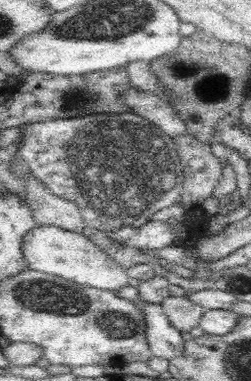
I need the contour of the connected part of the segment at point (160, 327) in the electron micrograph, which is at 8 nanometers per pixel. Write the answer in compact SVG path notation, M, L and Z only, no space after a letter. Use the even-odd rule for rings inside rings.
M130 285L124 286L116 293L127 300L132 300L133 304L141 306L146 319L146 336L152 356L154 358L164 358L172 360L178 358L184 352L184 338L178 327L174 327L172 321L166 317L160 305L145 304L138 299L137 288Z

